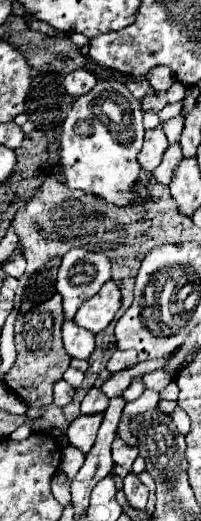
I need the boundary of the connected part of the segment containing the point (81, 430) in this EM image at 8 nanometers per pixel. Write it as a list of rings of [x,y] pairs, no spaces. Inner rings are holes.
[[[92,414],[92,416],[78,416],[66,430],[66,436],[70,440],[72,446],[78,446],[78,450],[82,450],[84,454],[90,452],[96,432],[100,428],[102,422],[102,414]]]

